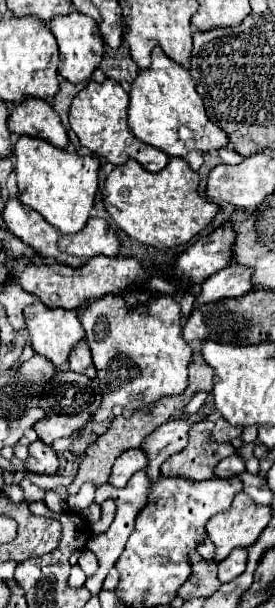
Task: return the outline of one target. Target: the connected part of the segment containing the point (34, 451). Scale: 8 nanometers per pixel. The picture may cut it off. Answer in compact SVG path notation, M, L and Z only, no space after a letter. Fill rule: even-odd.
M43 441L29 445L29 457L25 459L25 471L37 475L55 475L59 471L59 459L55 451Z

